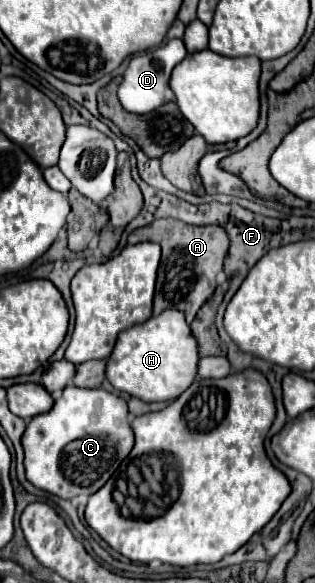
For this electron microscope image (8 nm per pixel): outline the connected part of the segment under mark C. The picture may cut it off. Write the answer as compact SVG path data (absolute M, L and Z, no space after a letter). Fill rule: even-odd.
M67 385L51 411L31 419L21 443L25 449L25 477L37 489L61 499L93 495L107 483L133 447L127 403L103 389Z

